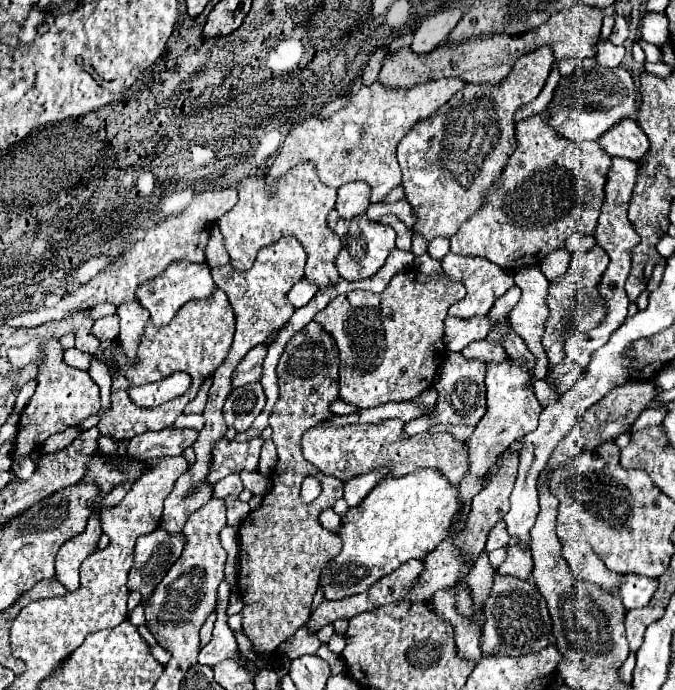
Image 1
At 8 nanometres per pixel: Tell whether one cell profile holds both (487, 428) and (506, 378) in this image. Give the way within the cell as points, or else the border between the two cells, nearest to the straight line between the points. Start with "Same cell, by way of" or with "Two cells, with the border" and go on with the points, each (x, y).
Same cell, by way of (498, 403)

